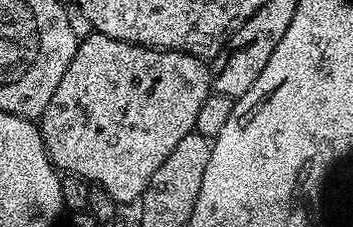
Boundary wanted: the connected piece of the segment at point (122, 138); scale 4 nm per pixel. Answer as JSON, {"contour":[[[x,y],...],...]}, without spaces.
{"contour":[[[91,32],[89,36],[79,39],[78,49],[68,62],[68,70],[64,70],[64,78],[60,78],[60,86],[56,86],[56,94],[52,94],[52,102],[44,110],[40,117],[40,127],[42,129],[42,141],[46,143],[46,153],[50,155],[50,160],[59,173],[80,174],[80,178],[90,181],[96,188],[108,190],[112,198],[119,206],[126,206],[133,202],[141,201],[142,195],[146,192],[148,182],[152,182],[152,174],[160,170],[160,165],[164,163],[164,158],[172,154],[172,149],[178,145],[180,138],[184,134],[194,131],[196,126],[196,114],[200,114],[200,106],[212,95],[212,72],[209,67],[206,68],[201,59],[197,56],[190,56],[187,52],[167,52],[160,48],[145,48],[139,44],[129,44],[116,38],[108,38],[99,32]]]}

